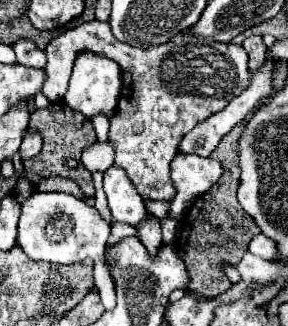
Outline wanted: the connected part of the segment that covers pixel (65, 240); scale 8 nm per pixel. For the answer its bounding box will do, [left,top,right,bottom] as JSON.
[18,192,116,310]

